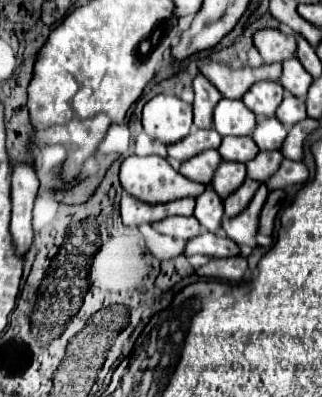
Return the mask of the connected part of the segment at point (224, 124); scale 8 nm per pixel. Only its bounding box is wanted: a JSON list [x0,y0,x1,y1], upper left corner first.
[213,99,255,137]

